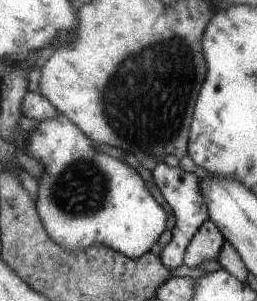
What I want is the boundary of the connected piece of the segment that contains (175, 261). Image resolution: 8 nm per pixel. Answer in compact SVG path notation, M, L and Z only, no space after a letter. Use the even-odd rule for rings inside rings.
M160 160L153 170L153 177L155 184L164 195L166 202L172 208L176 217L176 226L165 240L160 255L166 267L172 270L185 264L184 258L191 241L201 230L203 223L206 223L207 219L211 218L211 215L209 207L207 207L207 200L203 197L201 187L199 187L199 177L195 173L183 171L181 167L178 167L172 161Z

